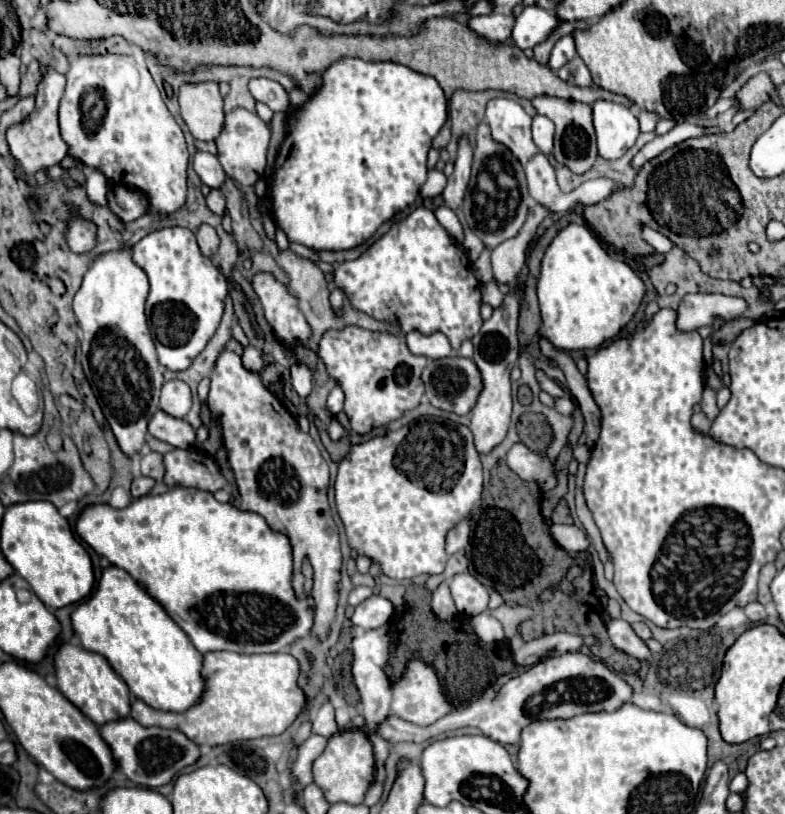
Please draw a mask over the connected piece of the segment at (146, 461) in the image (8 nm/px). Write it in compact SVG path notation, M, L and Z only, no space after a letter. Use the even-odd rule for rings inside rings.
M147 452L141 458L141 474L149 476L157 482L163 480L165 476L165 468L163 468L163 456L159 452Z

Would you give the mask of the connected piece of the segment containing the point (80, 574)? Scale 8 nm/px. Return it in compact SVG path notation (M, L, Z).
M47 500L13 504L5 510L1 524L1 552L13 570L23 576L45 606L57 610L83 600L95 582L87 550L73 536L67 518Z

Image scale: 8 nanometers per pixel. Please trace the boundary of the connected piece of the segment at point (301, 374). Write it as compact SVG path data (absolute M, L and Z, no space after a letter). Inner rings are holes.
M291 366L291 378L293 378L293 388L299 394L299 398L307 398L313 390L313 378L311 370L307 366Z

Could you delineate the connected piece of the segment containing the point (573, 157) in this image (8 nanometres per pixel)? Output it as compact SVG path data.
M537 96L531 100L535 110L555 124L555 146L553 146L553 158L561 164L567 166L575 174L585 174L593 168L597 160L597 144L595 144L595 130L593 130L593 120L591 120L591 106L573 102L573 100L561 100L561 98L551 98L551 96Z

